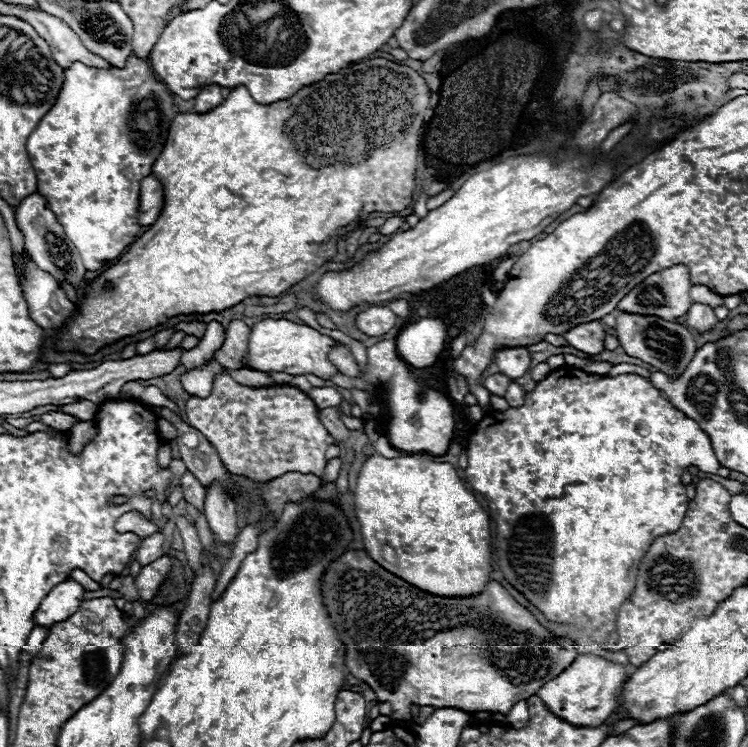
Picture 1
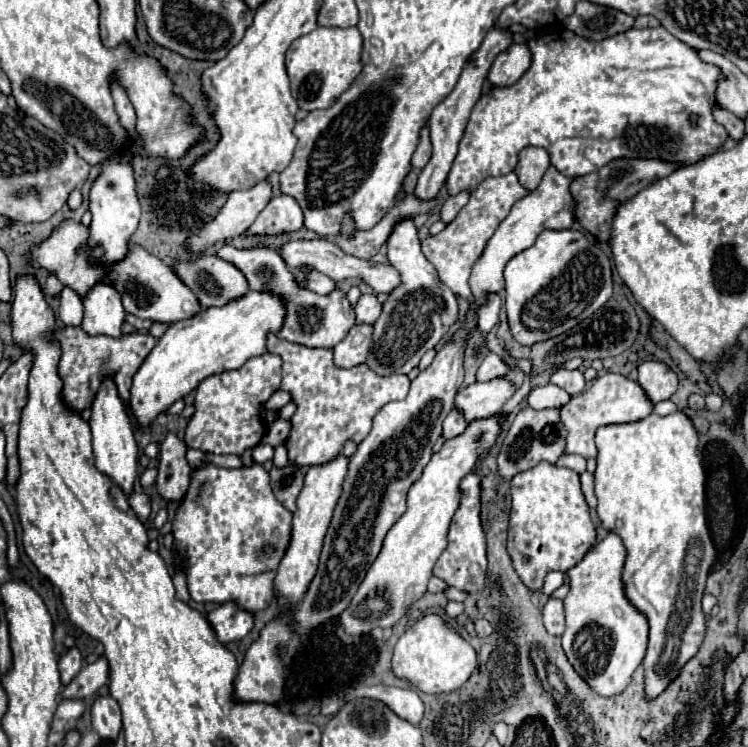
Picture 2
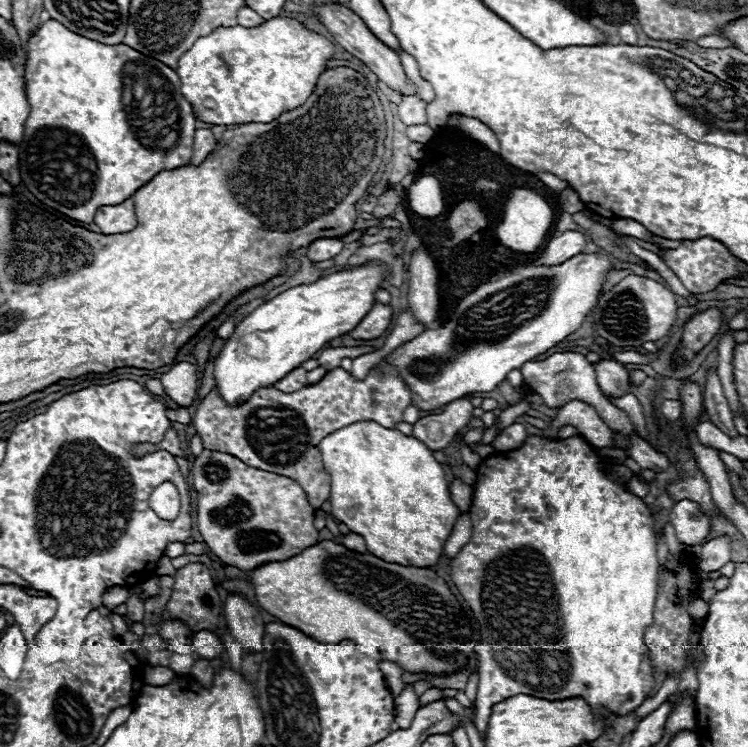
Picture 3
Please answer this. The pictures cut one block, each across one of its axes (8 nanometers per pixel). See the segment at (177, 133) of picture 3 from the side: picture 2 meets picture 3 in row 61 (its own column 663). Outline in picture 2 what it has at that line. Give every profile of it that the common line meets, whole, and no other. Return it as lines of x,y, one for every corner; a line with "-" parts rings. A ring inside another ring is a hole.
662,26
658,28
644,28
644,30
636,30
630,28
622,34
616,34
608,40
602,42
588,42
580,36
576,36
570,30
556,30
556,32
548,32
542,38
532,38
528,40
528,46
532,50
532,66
528,68
528,72
512,86
492,86
488,94
482,94
482,98
476,102
476,106
472,108
470,120
466,124
464,136
460,140
460,150
456,154
456,160
452,162
452,170
448,174
446,180
446,190
450,196
460,194
460,192
474,192
478,188
478,184
482,180
486,180
490,174
492,176
500,176
500,174
508,174
516,168
518,164
518,152
526,146
540,146
550,154
550,162
552,166
556,166
564,176
576,178
576,176
584,176
590,172
600,170
604,164
608,164
614,158
664,158
664,160
672,160
672,162
682,162
682,164
694,164
700,158
714,154
722,148
724,140
728,138
728,132
724,132
724,126
716,124
716,120
712,118
712,104
716,102
714,90
716,90
716,82
720,78
720,70
712,64
706,64
698,58
696,50
690,48
688,44
680,42
678,38
674,38
670,32
666,32
-
690,114
698,114
698,126
692,128
688,122

